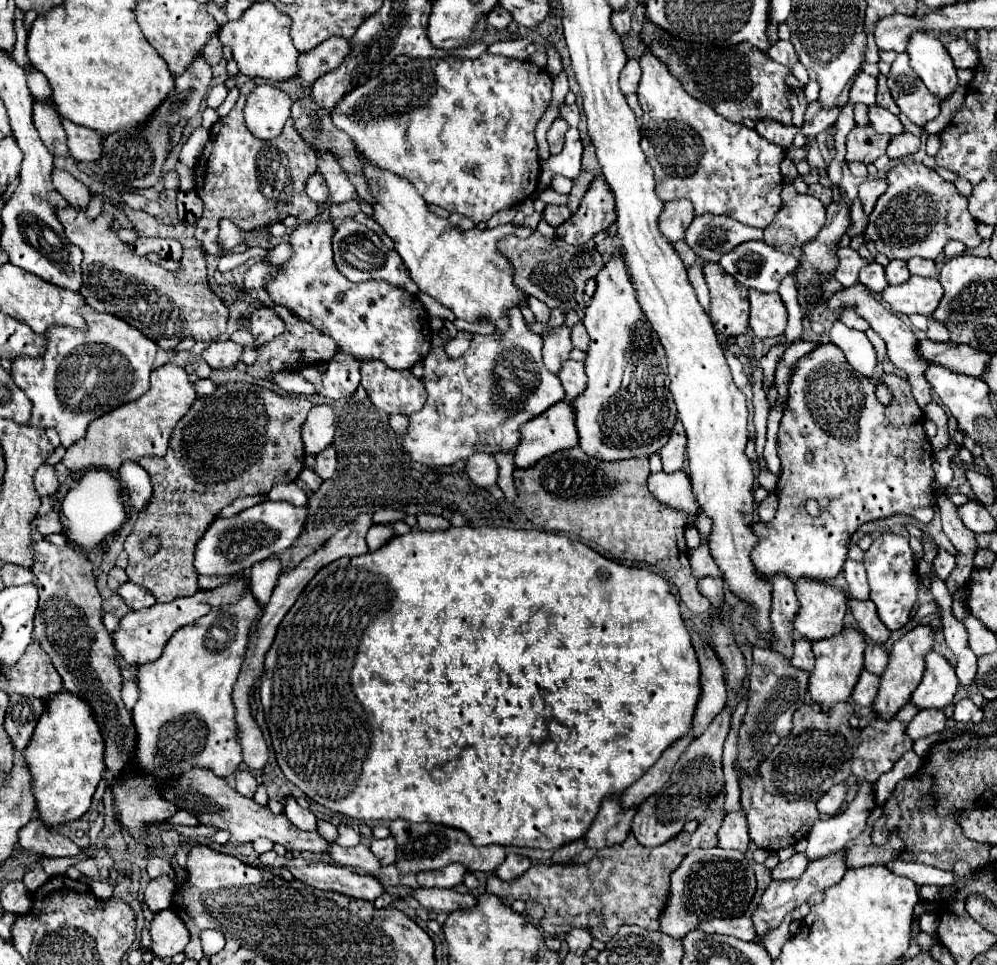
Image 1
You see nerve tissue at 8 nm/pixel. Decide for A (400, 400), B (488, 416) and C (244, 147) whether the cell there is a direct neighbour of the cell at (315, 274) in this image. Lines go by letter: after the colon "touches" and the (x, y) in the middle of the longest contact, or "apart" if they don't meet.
A: touches (379, 360)
B: touches (427, 353)
C: touches (309, 221)

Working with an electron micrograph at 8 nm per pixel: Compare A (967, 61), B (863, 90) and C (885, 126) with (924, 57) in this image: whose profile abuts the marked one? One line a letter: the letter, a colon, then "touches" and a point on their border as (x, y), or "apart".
A: touches (948, 53)
B: apart
C: apart

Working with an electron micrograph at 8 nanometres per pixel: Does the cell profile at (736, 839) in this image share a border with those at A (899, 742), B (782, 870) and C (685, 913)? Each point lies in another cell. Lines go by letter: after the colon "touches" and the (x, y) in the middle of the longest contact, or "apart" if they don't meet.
A: touches (747, 823)
B: apart
C: touches (733, 849)

